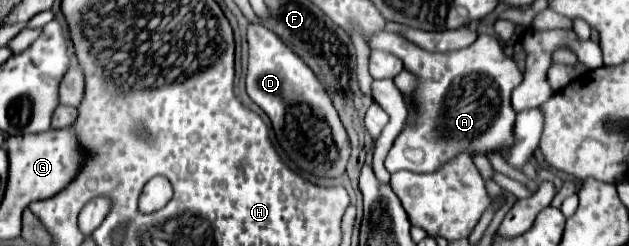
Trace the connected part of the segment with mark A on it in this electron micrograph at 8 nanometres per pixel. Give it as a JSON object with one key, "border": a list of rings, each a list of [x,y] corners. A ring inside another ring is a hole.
{"border":[[[380,32],[372,38],[372,48],[396,54],[404,62],[404,68],[416,74],[420,82],[412,94],[418,108],[416,124],[412,130],[400,132],[384,160],[390,174],[398,170],[432,172],[458,152],[486,154],[500,150],[504,142],[512,142],[512,122],[516,114],[510,106],[510,94],[522,84],[524,76],[516,62],[504,54],[496,36],[480,34],[478,40],[464,50],[436,54],[418,48],[402,34]]]}

